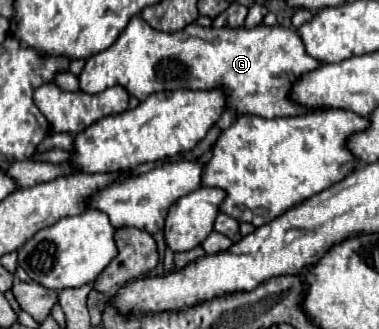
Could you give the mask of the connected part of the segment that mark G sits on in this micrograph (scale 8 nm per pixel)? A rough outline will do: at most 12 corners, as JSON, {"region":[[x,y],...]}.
{"region":[[133,16],[79,86],[225,92],[275,118],[321,68],[295,28],[153,30]]}

